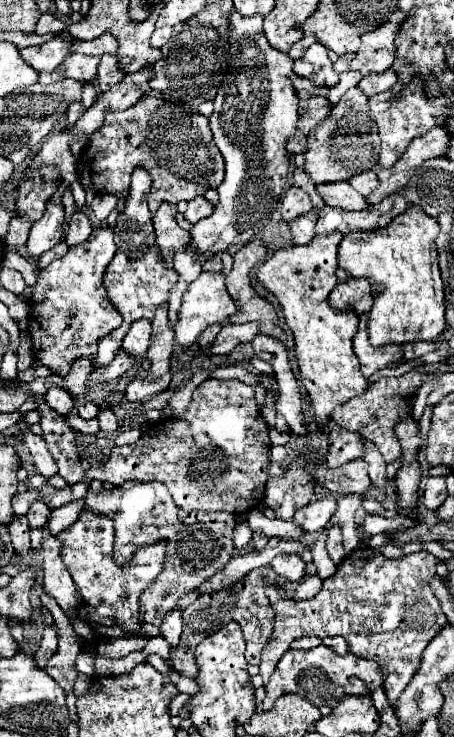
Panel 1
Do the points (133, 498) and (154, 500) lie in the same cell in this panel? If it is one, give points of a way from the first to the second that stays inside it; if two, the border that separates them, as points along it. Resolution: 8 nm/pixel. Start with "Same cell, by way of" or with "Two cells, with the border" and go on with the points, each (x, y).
Same cell, by way of (143, 500)

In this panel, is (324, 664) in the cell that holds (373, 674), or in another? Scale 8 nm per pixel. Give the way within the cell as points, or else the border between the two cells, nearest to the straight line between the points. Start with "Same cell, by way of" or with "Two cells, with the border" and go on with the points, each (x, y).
Same cell, by way of (349, 667)

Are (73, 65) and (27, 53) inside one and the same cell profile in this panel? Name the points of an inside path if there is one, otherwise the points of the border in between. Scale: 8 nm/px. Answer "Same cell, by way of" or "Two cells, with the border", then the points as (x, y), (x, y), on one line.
Two cells, with the border (39, 73), (53, 72), (73, 53)

